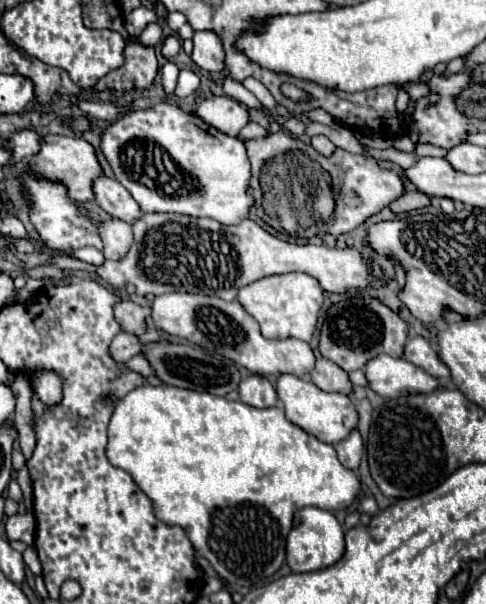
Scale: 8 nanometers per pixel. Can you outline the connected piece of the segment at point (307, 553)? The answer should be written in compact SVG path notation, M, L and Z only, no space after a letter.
M306 507L298 511L298 523L288 535L286 543L286 563L294 573L306 573L316 569L326 569L334 565L344 555L344 531L338 519L324 509Z

